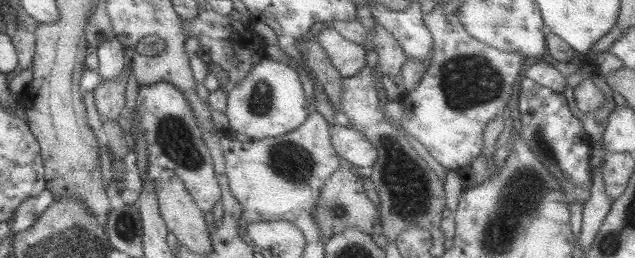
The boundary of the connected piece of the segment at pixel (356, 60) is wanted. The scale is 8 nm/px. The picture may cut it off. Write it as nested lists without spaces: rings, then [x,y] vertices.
[[[327,27],[318,31],[317,42],[321,44],[330,65],[341,78],[352,77],[364,69],[365,50],[342,37],[334,28]]]

